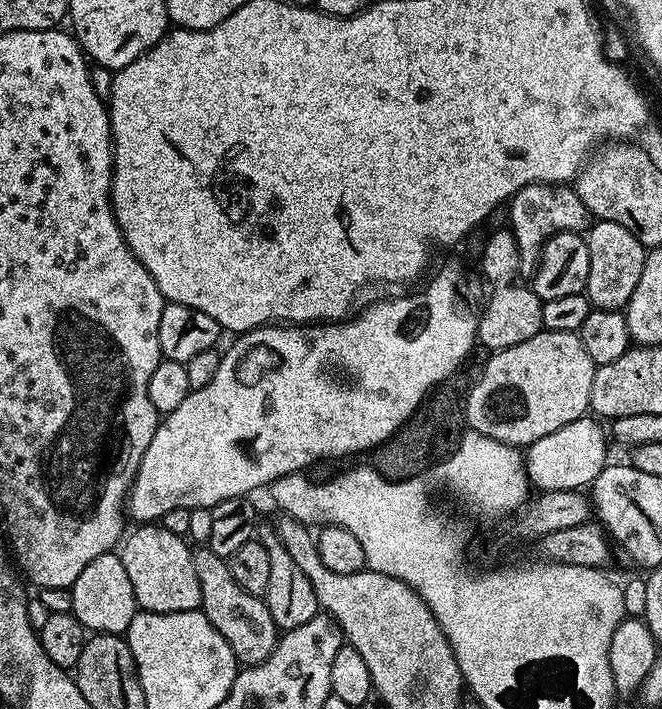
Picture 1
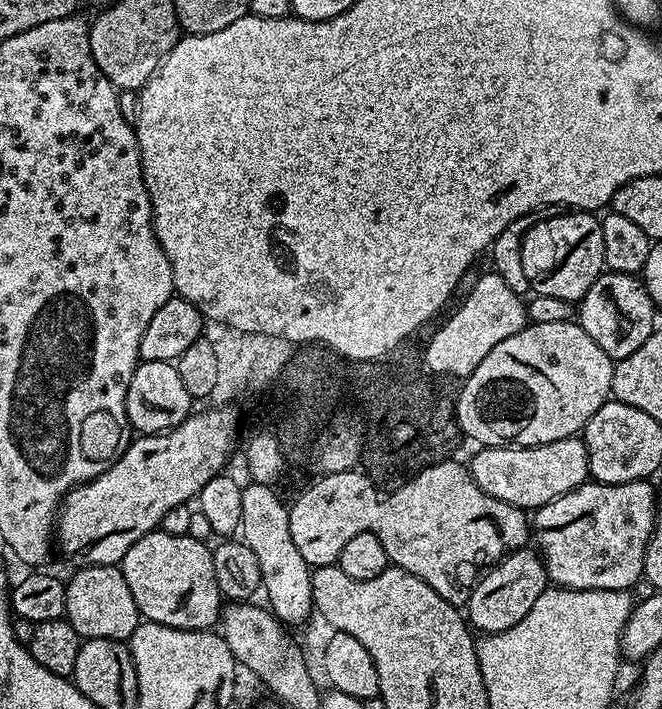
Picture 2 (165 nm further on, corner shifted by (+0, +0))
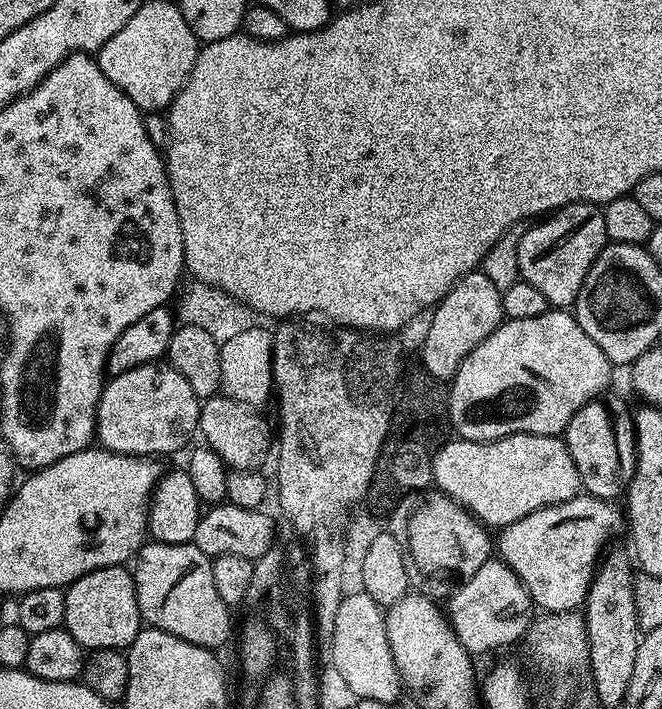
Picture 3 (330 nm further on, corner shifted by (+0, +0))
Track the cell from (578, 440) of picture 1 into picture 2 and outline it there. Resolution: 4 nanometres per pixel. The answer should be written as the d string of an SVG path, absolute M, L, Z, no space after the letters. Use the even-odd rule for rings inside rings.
M579 435L567 436L558 442L546 442L529 448L486 448L481 447L480 453L470 463L472 481L486 494L498 498L502 502L510 502L514 506L525 510L535 510L548 504L554 498L574 490L579 484L589 479L588 455L583 439Z

